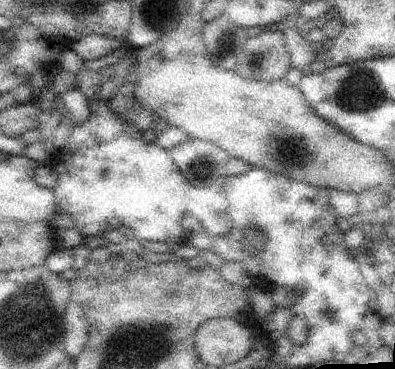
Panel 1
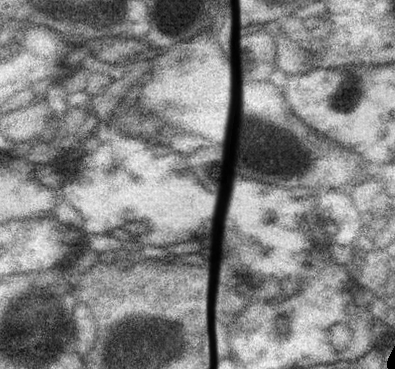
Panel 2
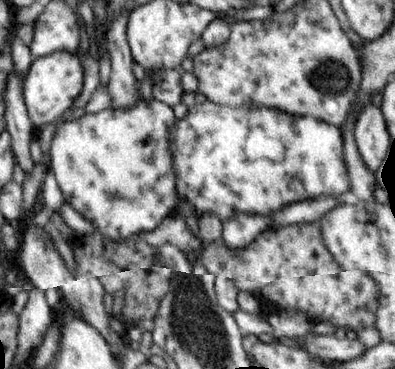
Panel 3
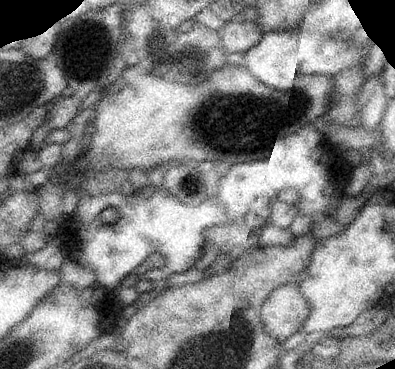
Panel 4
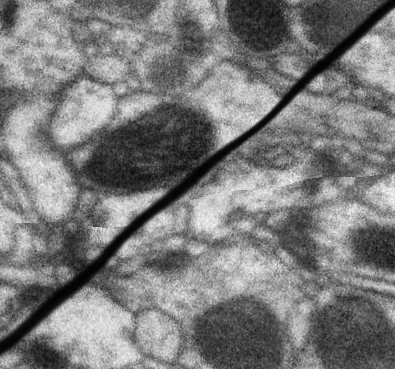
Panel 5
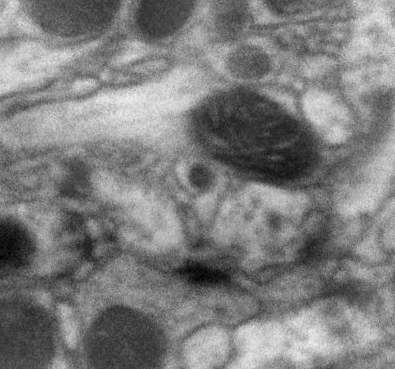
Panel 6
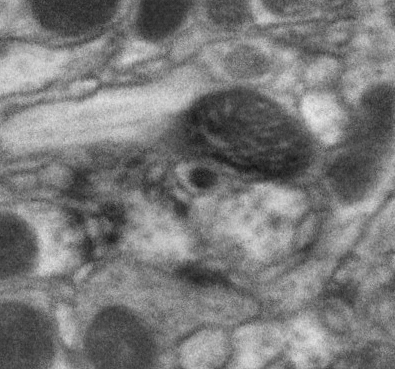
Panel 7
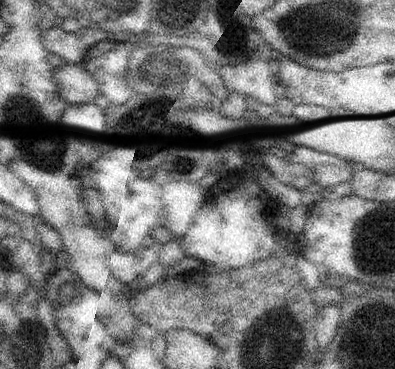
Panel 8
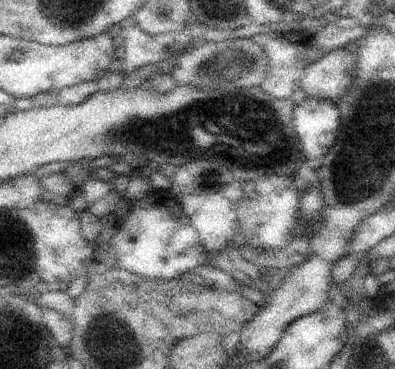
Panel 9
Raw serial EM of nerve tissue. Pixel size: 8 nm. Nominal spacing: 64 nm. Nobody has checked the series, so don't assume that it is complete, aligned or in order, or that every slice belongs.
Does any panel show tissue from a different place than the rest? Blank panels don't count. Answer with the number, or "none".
3

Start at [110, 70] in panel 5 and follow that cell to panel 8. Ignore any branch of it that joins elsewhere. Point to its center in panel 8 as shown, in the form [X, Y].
[73, 84]

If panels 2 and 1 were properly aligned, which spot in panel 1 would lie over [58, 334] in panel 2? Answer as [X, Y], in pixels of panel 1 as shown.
[46, 334]

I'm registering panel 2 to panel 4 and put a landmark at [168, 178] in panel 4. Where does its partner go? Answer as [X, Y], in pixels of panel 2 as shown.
[195, 158]

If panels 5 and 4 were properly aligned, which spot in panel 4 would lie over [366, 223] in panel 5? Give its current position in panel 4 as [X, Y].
[44, 313]

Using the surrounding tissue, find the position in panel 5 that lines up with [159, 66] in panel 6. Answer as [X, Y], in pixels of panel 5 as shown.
[257, 78]

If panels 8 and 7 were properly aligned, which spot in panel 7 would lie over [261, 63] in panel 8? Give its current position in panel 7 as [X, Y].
[130, 36]

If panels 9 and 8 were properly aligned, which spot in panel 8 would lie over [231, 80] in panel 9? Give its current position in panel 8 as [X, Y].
[169, 87]

